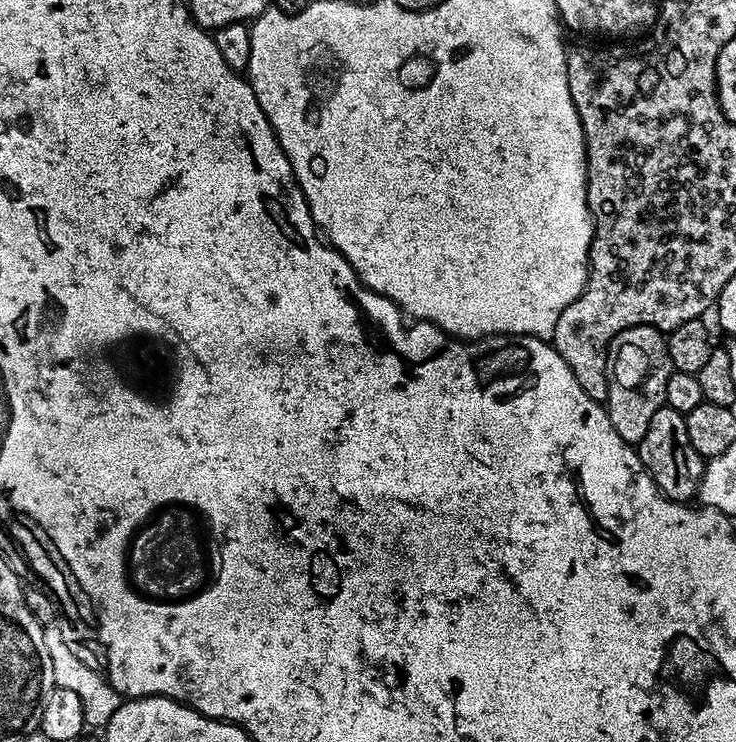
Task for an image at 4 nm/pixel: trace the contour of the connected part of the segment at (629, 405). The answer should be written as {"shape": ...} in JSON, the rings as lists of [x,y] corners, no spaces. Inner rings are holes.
{"shape":[[[639,324],[622,330],[608,346],[608,371],[611,383],[608,385],[606,407],[610,422],[623,440],[639,446],[642,438],[646,438],[650,418],[665,407],[666,382],[670,382],[674,371],[665,333],[651,324]]]}

